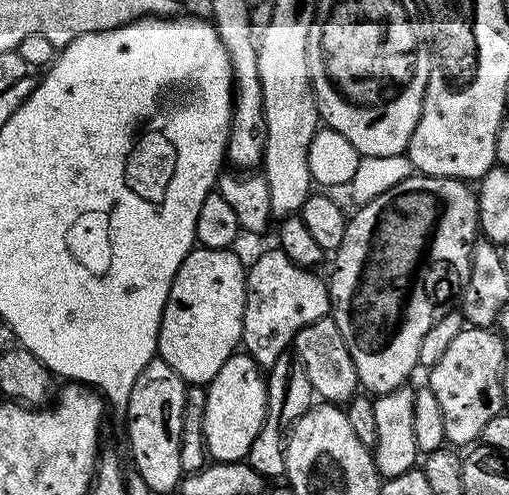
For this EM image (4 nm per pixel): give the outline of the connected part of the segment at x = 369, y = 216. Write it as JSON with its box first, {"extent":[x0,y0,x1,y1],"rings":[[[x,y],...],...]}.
{"extent":[328,172,481,396],"rings":[[[416,172],[388,191],[382,192],[380,196],[375,196],[369,203],[361,205],[356,211],[358,211],[356,215],[351,215],[348,218],[346,236],[342,236],[342,244],[334,252],[336,267],[333,268],[332,278],[330,277],[328,282],[328,293],[332,296],[330,316],[338,324],[338,332],[342,332],[342,340],[350,352],[350,360],[354,360],[354,368],[360,386],[369,395],[379,396],[394,392],[409,381],[408,377],[420,366],[420,349],[426,332],[430,332],[430,328],[434,328],[436,321],[442,316],[446,316],[449,310],[457,305],[462,279],[466,280],[471,275],[472,250],[475,248],[478,235],[481,233],[479,204],[477,191],[467,181],[460,181],[456,178],[432,178]]]}

